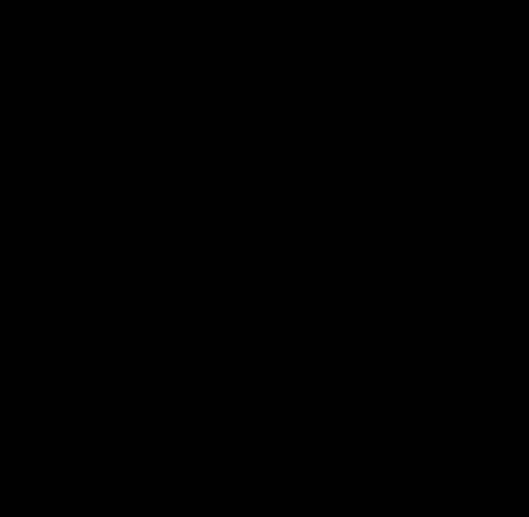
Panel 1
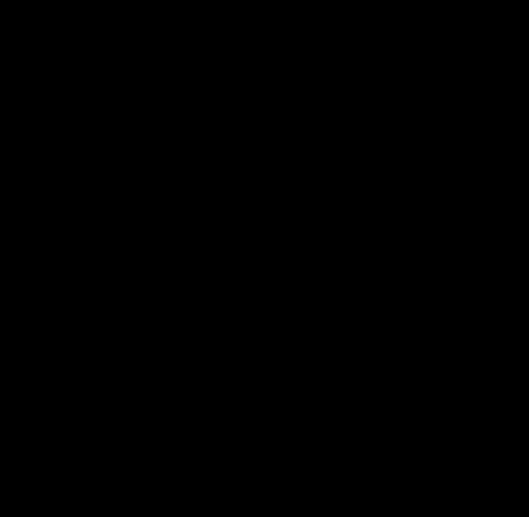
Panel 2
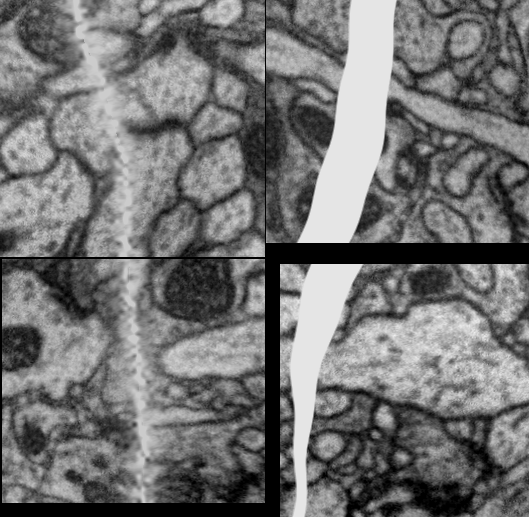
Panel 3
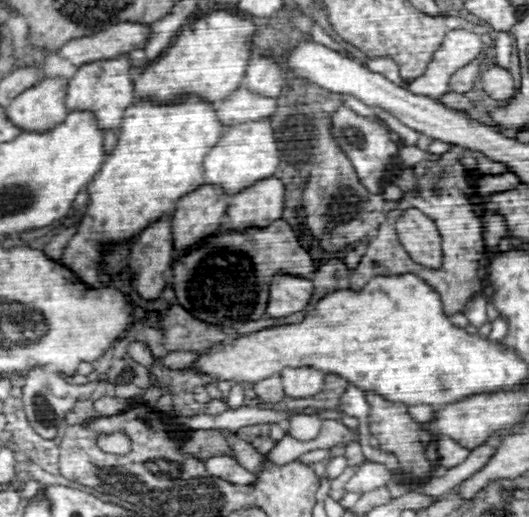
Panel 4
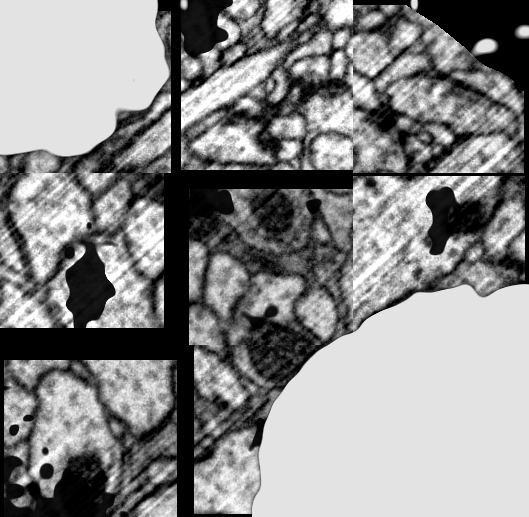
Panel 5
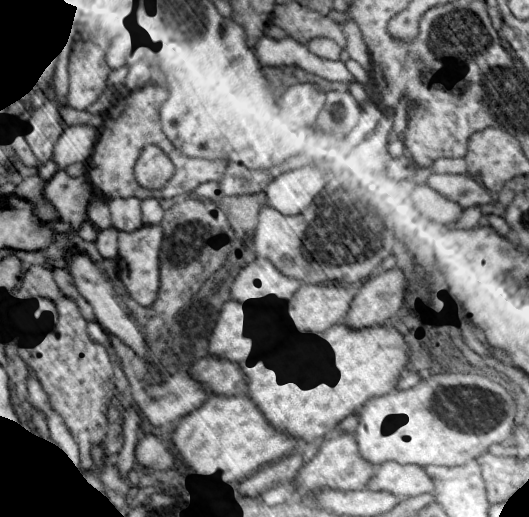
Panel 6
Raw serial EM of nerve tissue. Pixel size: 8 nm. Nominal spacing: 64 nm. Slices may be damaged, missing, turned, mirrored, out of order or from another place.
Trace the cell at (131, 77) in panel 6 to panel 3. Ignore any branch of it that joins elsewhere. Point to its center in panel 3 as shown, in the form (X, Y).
(525, 329)

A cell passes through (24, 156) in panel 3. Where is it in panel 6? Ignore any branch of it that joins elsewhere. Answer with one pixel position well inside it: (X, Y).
(408, 479)

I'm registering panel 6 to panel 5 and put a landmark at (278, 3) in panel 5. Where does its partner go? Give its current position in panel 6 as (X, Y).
(6, 230)

